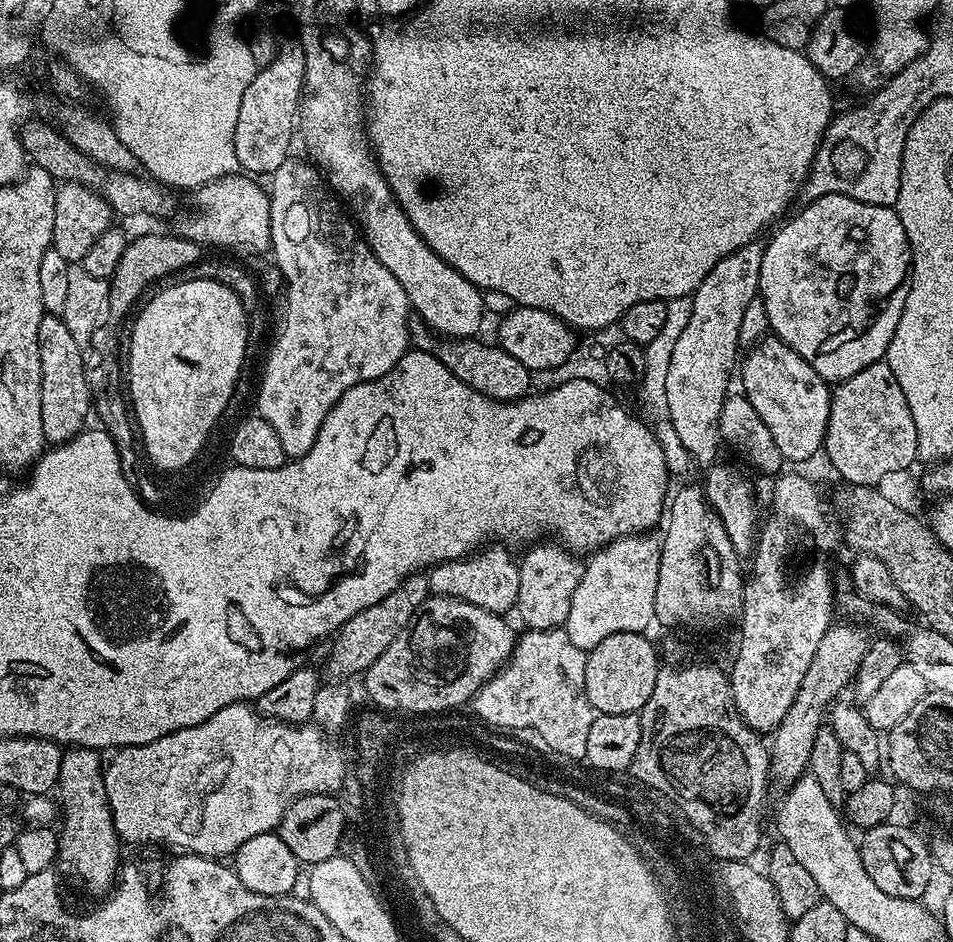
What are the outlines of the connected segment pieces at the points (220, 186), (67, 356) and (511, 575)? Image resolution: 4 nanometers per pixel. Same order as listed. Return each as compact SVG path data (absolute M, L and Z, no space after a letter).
M251 175L224 176L195 189L196 205L177 222L175 235L208 244L212 248L249 248L252 252L269 251L272 243L269 193L256 185Z
M46 314L38 326L38 358L42 358L42 430L44 439L55 446L73 440L86 427L88 412L94 405L88 401L85 349L74 342L66 322L59 315Z
M485 546L461 560L435 565L427 573L429 593L458 598L470 602L470 606L482 606L482 610L490 610L496 616L511 613L518 602L520 565L517 557L508 552L511 551L504 546Z

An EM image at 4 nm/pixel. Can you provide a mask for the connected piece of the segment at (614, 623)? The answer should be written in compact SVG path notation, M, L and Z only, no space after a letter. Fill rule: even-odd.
M656 534L623 536L587 561L563 625L574 646L587 650L612 634L649 631L655 621L660 545L661 537Z

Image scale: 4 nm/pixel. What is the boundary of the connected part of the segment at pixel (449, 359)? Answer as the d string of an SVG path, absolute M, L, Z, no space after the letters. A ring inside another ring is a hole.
M419 318L411 321L410 340L419 351L431 352L441 367L450 370L460 381L466 382L472 389L478 390L479 393L490 397L491 400L512 403L531 391L532 372L498 344L484 345L480 338L466 340L441 338Z

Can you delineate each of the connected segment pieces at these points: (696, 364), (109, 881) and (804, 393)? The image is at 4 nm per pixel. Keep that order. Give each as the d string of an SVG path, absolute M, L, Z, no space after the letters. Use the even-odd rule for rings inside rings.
M753 242L742 246L734 250L734 254L726 254L726 258L722 258L722 262L718 262L718 266L714 266L714 270L706 274L706 278L702 278L702 282L691 295L690 322L686 330L682 330L682 338L678 338L678 343L674 345L674 354L670 354L670 371L666 373L666 406L678 439L682 442L682 446L686 446L686 450L697 465L711 466L717 463L716 451L722 448L719 430L720 411L730 396L728 383L731 380L733 383L734 373L738 368L736 348L741 347L738 330L742 326L744 311L746 306L750 306L750 302L758 298L763 253L763 243Z
M69 747L63 753L61 758L61 774L58 783L58 808L62 813L62 819L59 821L58 841L59 848L56 851L56 860L61 864L69 864L78 875L84 879L84 884L94 891L104 894L113 887L116 873L121 867L120 848L122 841L120 835L116 832L116 827L112 821L112 811L108 805L108 795L104 785L105 765L100 764L101 753L95 748L77 748Z
M765 336L747 352L748 357L743 357L738 368L738 384L740 380L744 387L742 395L754 406L766 430L770 430L770 438L774 438L774 446L778 446L785 461L810 459L824 446L832 401L829 381L822 379L802 354L794 354L777 336Z

